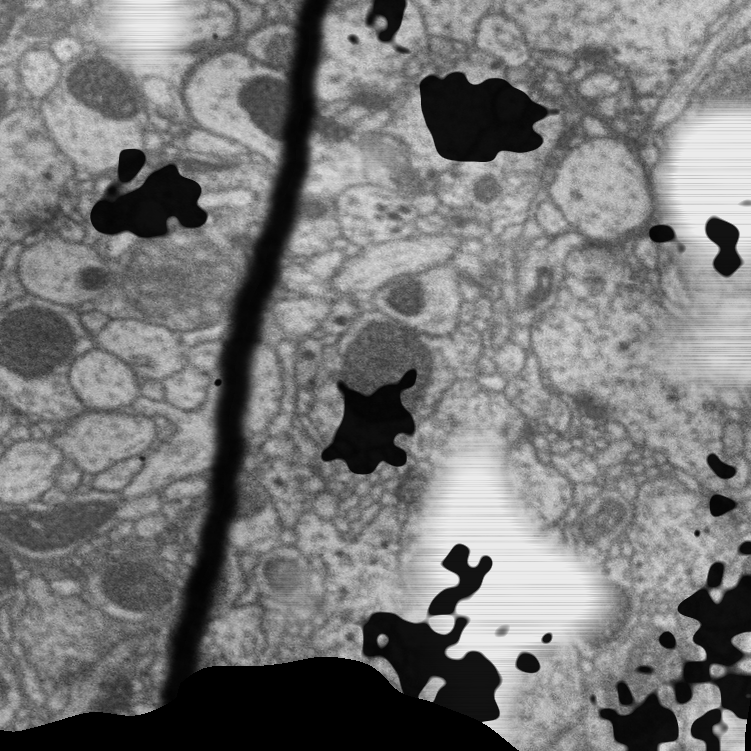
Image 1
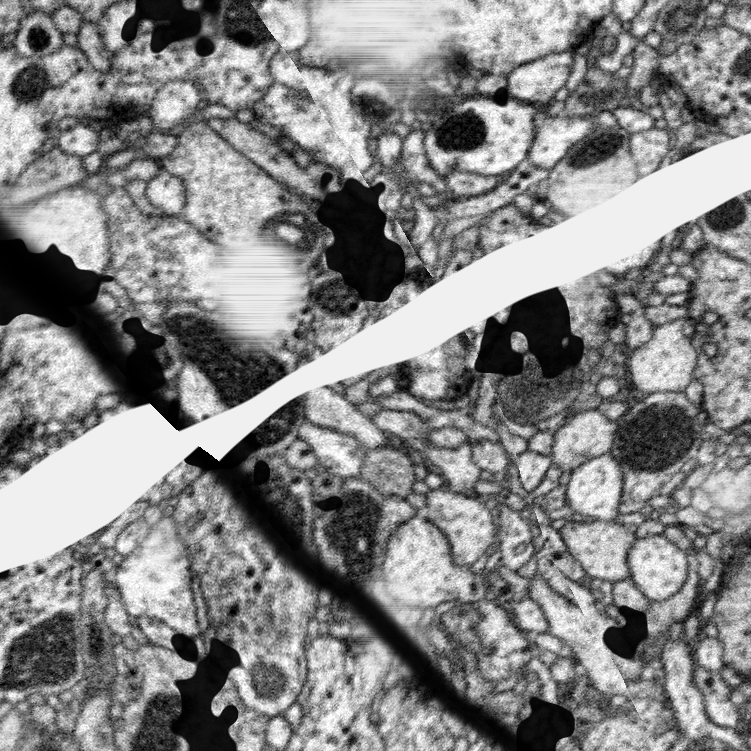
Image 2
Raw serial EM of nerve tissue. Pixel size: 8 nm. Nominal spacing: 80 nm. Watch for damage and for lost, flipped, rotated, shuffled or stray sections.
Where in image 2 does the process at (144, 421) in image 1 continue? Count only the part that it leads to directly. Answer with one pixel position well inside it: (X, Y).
(604, 549)

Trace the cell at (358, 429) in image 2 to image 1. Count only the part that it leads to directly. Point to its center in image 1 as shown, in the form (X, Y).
(377, 264)

